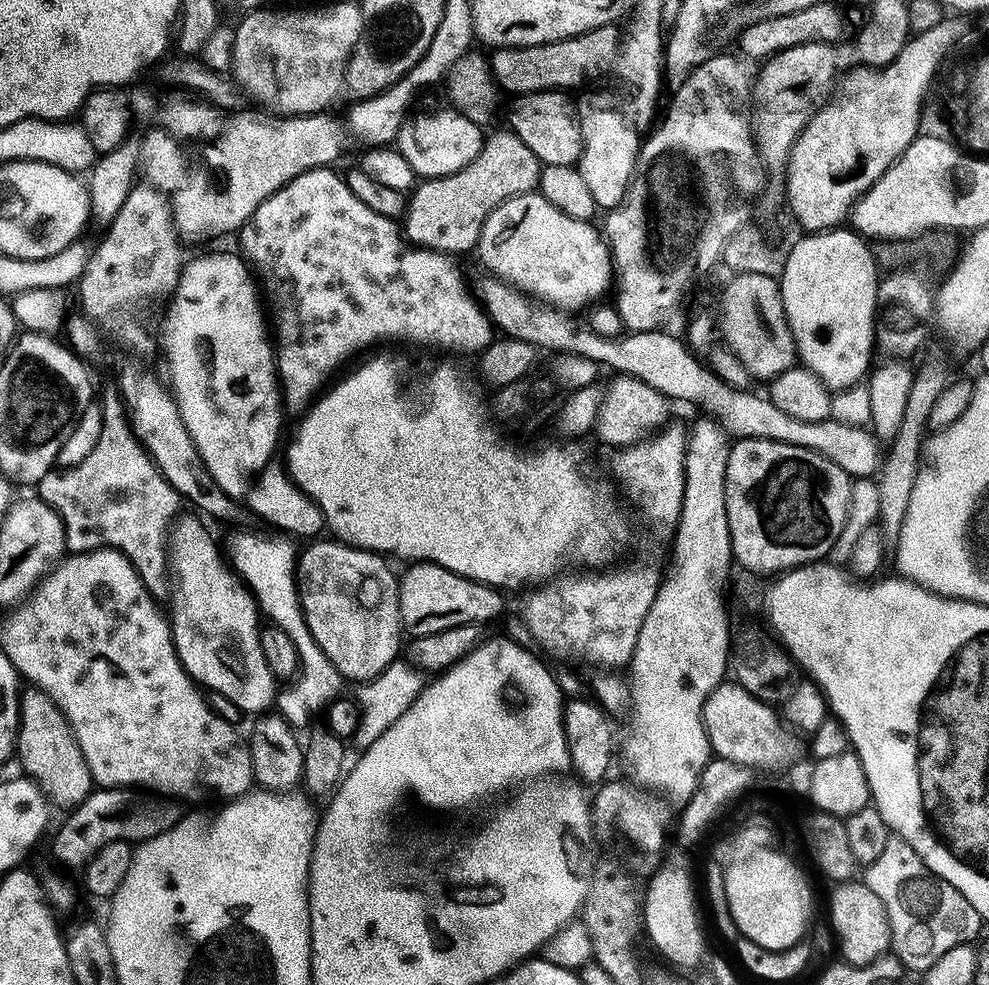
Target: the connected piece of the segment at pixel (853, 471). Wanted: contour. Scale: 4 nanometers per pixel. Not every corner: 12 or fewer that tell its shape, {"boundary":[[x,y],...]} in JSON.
{"boundary":[[729,389],[731,437],[780,441],[870,478],[878,439],[856,424],[802,422]]}

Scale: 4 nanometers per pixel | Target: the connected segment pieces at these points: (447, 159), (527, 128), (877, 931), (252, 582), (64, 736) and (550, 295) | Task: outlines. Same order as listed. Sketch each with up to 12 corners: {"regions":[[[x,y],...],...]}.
{"regions":[[[459,108],[409,115],[394,136],[417,177],[454,174],[485,139]],[[526,92],[507,123],[544,166],[584,153],[575,95]],[[853,878],[828,900],[843,963],[875,965],[892,946],[882,898]],[[240,532],[228,562],[273,624],[302,626],[286,536]],[[35,686],[18,700],[15,755],[53,805],[94,790],[66,714]],[[539,190],[502,202],[478,253],[561,312],[614,284],[595,223]]]}

